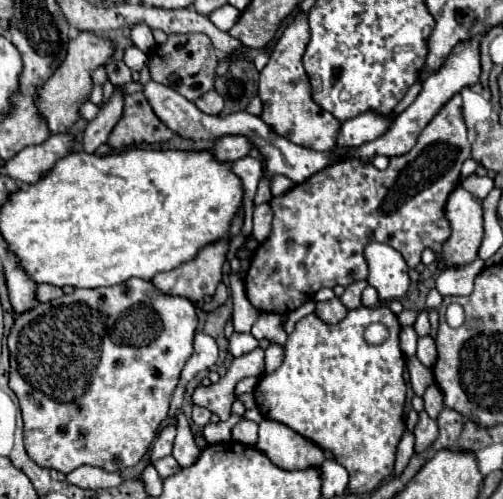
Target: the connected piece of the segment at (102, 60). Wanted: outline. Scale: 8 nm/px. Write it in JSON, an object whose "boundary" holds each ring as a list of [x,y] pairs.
{"boundary":[[[79,33],[77,39],[69,41],[67,57],[61,63],[61,67],[53,73],[53,77],[39,89],[39,111],[47,119],[51,133],[63,133],[67,131],[81,115],[79,109],[85,101],[89,101],[93,79],[91,73],[103,65],[115,55],[115,43],[111,39],[103,39],[95,33]]]}

